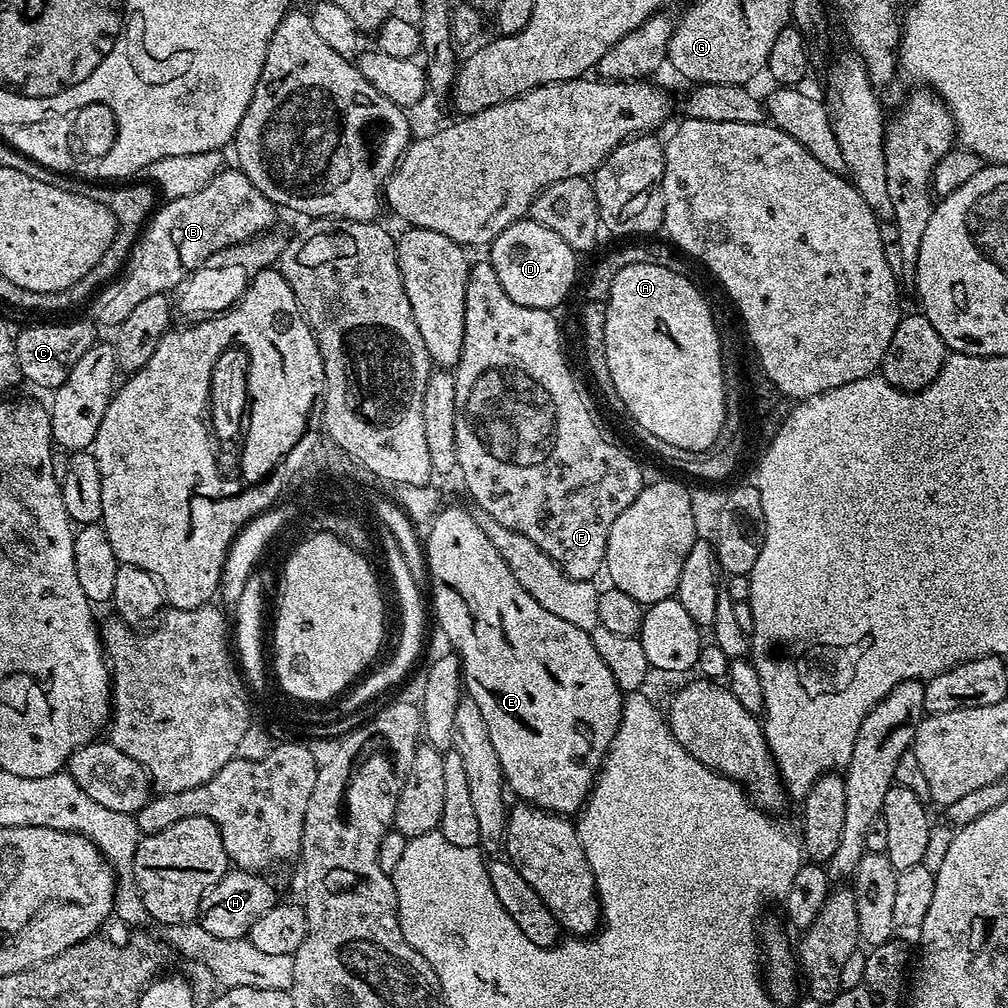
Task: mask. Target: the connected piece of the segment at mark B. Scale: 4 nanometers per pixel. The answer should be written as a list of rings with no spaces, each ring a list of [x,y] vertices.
[[[225,167],[198,194],[168,200],[161,203],[158,210],[153,211],[143,229],[138,251],[135,253],[130,267],[123,274],[117,276],[112,283],[105,284],[90,301],[93,316],[91,319],[97,325],[118,326],[122,322],[126,322],[126,317],[136,309],[138,302],[142,302],[154,294],[168,294],[179,289],[180,283],[195,268],[206,265],[210,257],[218,256],[222,250],[233,248],[236,244],[255,240],[257,236],[267,233],[271,229],[268,227],[276,220],[277,205],[273,204],[270,198],[266,198],[266,194],[262,194],[262,190],[258,190],[254,186],[254,182],[250,182],[250,178],[246,178],[246,174],[241,172],[239,167],[231,167]]]

